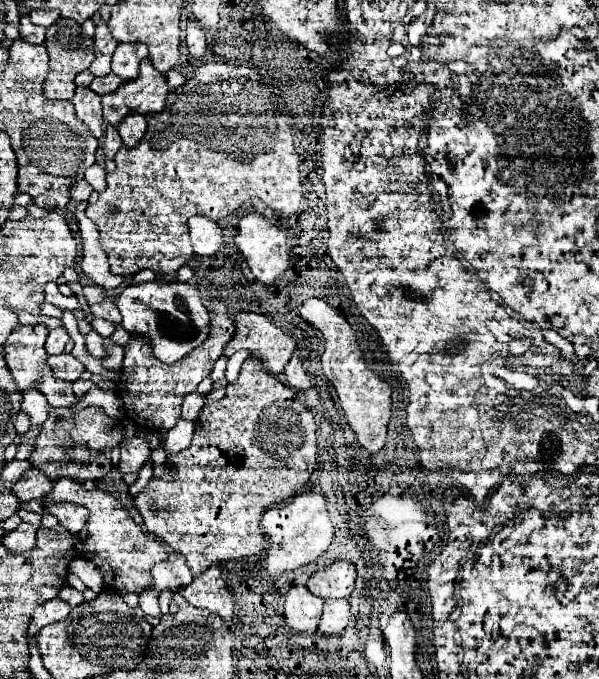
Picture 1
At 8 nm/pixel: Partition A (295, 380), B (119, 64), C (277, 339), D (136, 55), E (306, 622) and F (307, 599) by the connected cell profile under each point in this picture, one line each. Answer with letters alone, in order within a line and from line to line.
A
B D
C
E F

